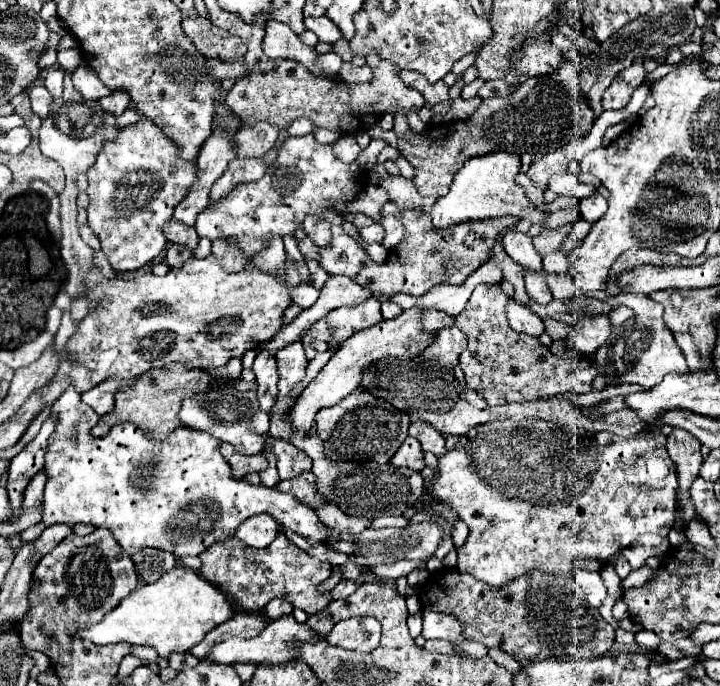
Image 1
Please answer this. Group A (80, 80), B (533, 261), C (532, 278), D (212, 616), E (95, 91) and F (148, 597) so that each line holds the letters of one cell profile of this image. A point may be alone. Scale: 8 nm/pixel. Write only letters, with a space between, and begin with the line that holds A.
A E
B
C
D F

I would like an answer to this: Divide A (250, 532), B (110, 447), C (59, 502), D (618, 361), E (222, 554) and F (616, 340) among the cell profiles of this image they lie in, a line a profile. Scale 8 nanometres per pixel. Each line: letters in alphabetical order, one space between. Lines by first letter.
A
B C
D F
E

